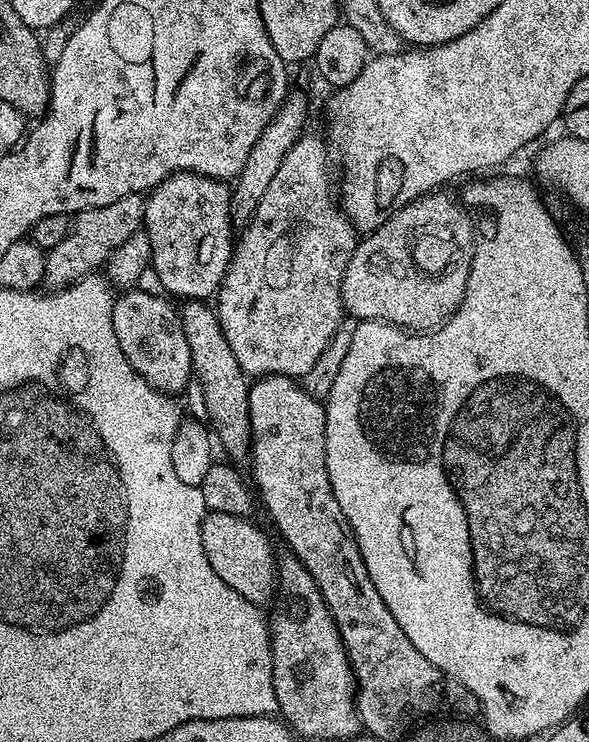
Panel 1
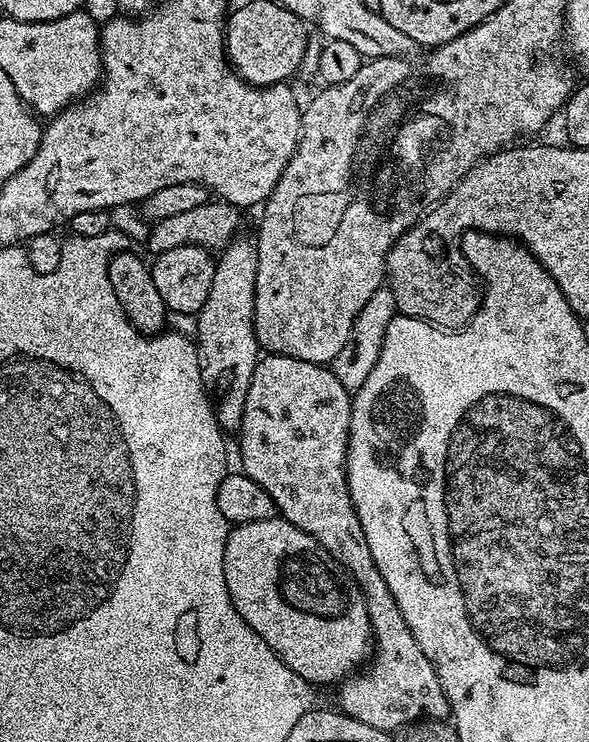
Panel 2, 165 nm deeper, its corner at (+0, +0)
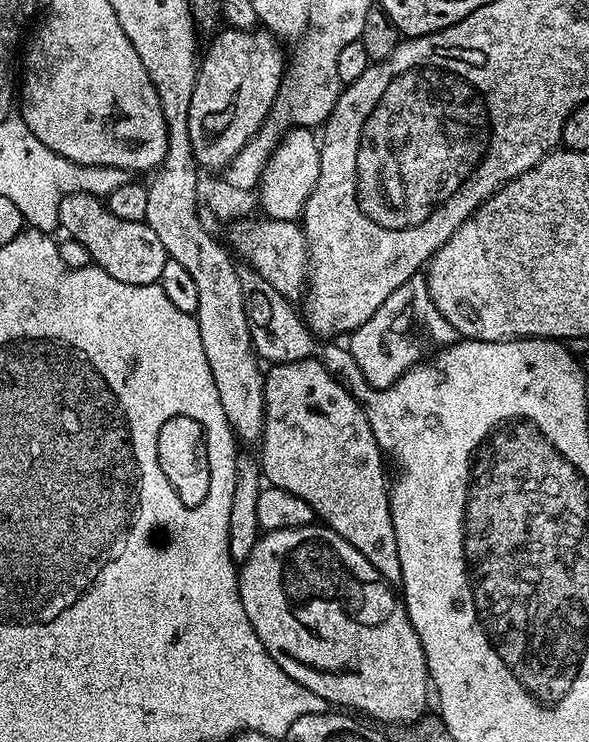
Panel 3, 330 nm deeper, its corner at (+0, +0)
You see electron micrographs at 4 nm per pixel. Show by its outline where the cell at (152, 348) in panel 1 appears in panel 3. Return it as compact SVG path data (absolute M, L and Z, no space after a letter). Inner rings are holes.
M72 193L65 197L61 203L59 227L63 230L65 228L71 239L77 240L89 251L91 263L95 267L106 270L106 274L110 274L110 278L118 278L118 282L130 282L130 286L146 286L157 283L162 274L162 266L166 266L166 262L169 260L166 246L162 246L158 234L154 234L154 230L150 230L148 224L126 222L124 219L110 214L107 203L99 196Z

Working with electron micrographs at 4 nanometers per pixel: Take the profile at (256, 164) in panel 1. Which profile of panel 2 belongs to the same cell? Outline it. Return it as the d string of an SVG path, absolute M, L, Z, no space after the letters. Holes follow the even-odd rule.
M237 238L230 241L215 257L215 261L210 294L206 294L206 302L195 317L194 343L198 366L202 370L202 382L216 422L225 433L236 434L239 433L246 410L250 378L254 378L254 366L262 355L254 330L254 294L258 282L258 250L255 239Z

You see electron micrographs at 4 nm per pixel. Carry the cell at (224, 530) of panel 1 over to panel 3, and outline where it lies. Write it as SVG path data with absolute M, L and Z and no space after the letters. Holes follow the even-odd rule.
M316 522L298 530L264 532L260 541L254 546L254 550L250 550L250 558L246 558L239 565L238 575L242 610L246 610L246 618L250 618L250 626L254 626L254 634L258 634L262 646L266 646L270 658L274 658L274 662L278 662L278 666L282 666L282 670L286 670L286 674L290 674L290 678L294 678L294 682L306 686L306 690L318 694L318 698L328 701L329 705L339 706L341 709L351 710L353 713L365 712L366 715L373 716L376 720L384 720L385 725L411 724L412 721L425 715L427 708L424 707L428 704L428 696L430 700L430 677L426 666L426 654L422 650L422 642L410 622L408 611L398 599L397 593L396 596L392 593L395 592L393 585L387 584L382 578L382 574L378 574L378 570L374 570L374 566L370 562L366 562L366 558L362 558L362 554L358 554L358 550L354 550L354 546L350 546L350 542L346 542L346 538L339 536L332 528L321 526Z

